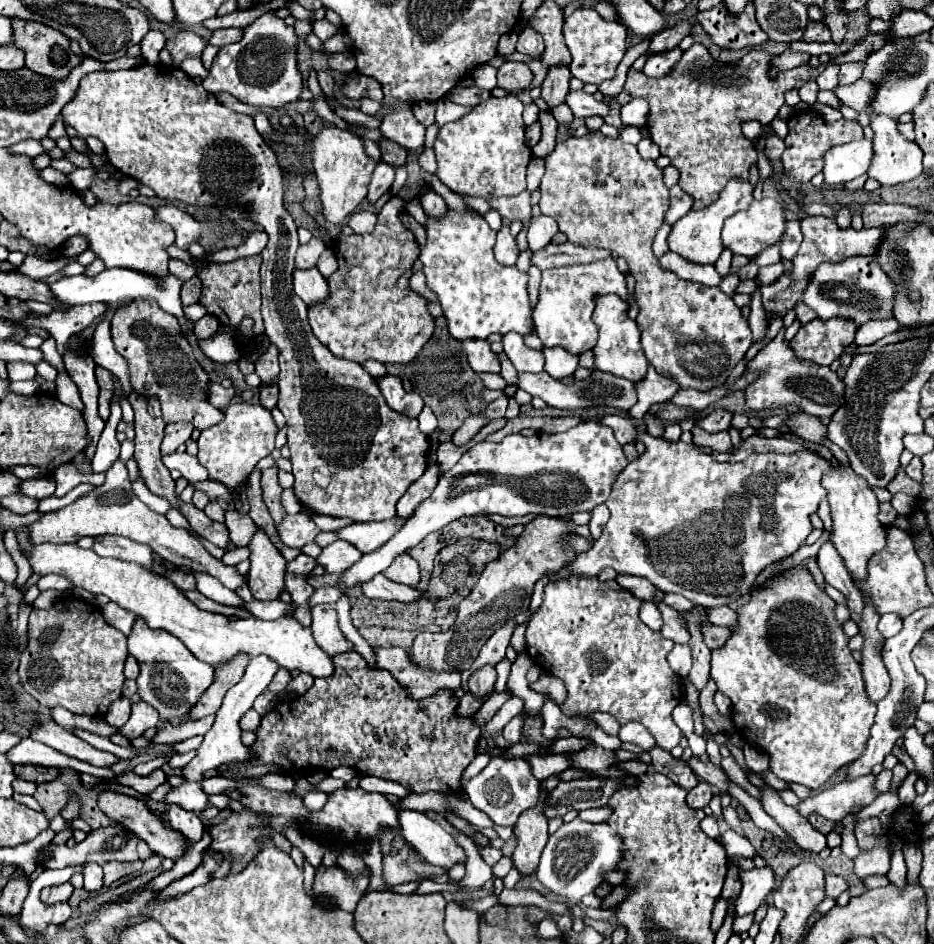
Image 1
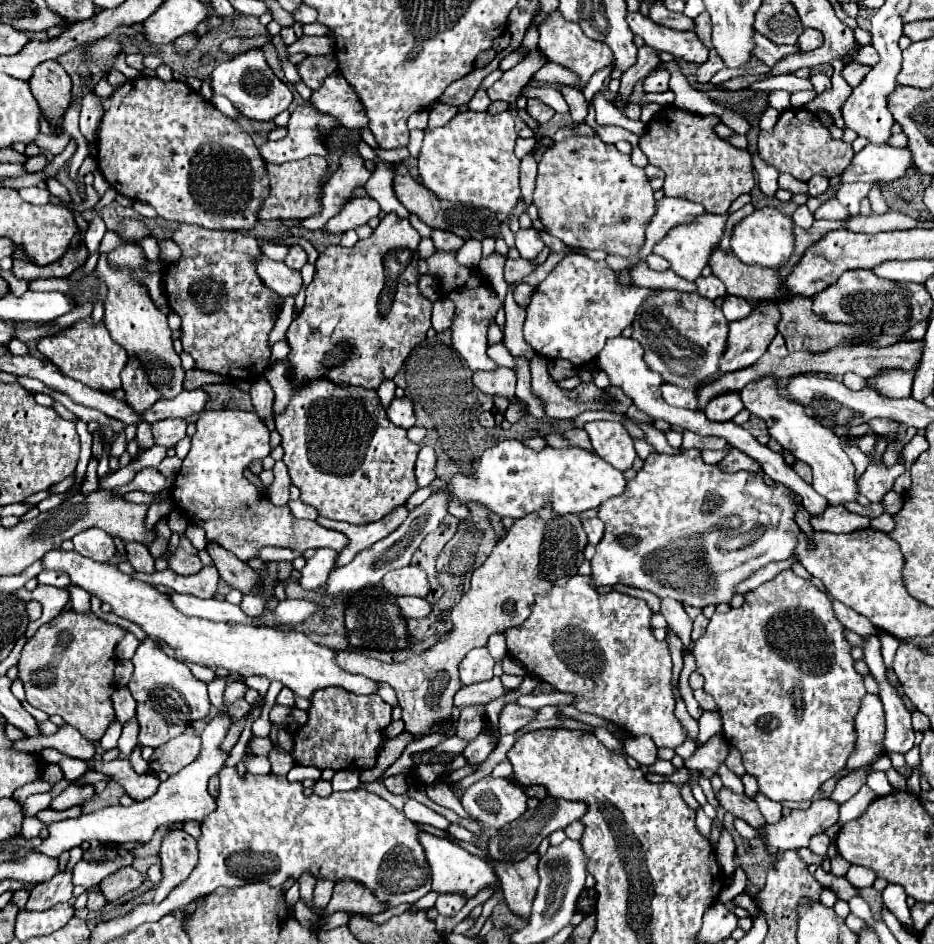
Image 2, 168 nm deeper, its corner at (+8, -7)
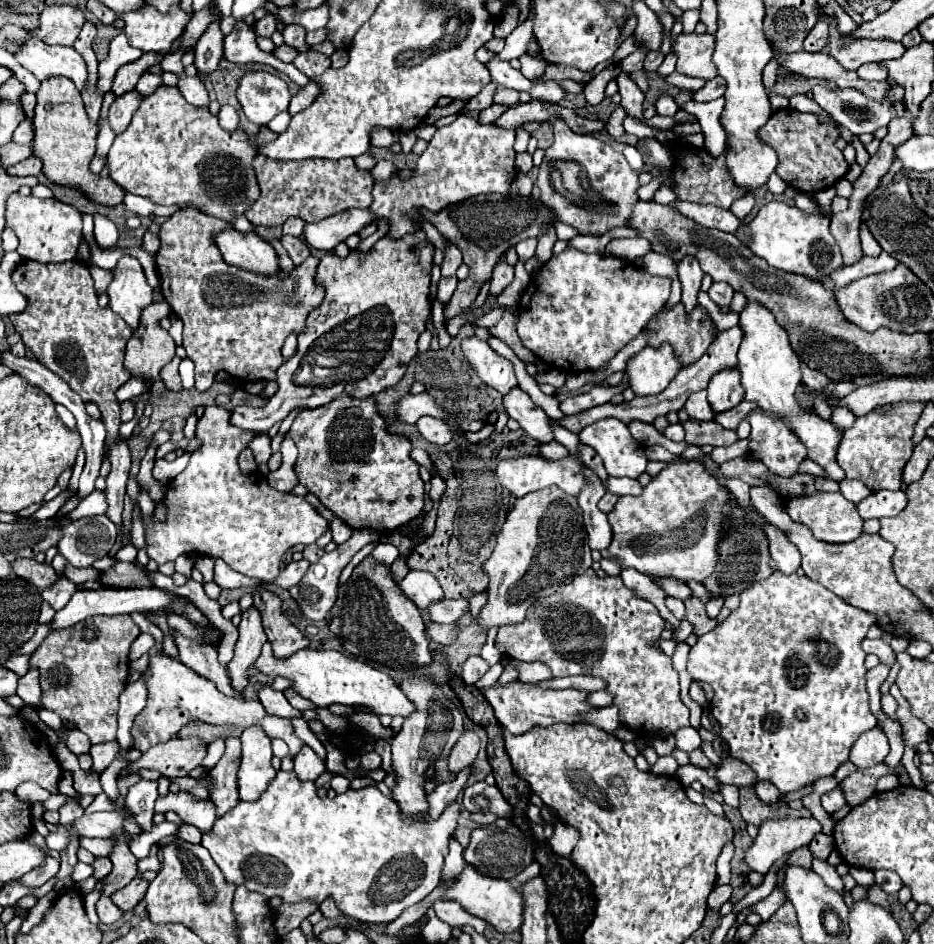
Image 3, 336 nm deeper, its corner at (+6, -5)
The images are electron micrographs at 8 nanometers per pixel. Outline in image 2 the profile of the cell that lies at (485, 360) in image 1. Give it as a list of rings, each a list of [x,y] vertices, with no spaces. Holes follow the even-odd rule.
[[[498,368],[496,372],[474,372],[472,376],[474,384],[478,390],[482,390],[484,394],[500,394],[510,398],[510,402],[516,400],[514,394],[514,386],[516,386],[516,376],[510,368]]]

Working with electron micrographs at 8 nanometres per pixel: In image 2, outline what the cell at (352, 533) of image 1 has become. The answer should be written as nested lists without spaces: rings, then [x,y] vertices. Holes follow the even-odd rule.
[[[206,410],[200,414],[196,422],[196,434],[192,436],[192,448],[182,462],[182,468],[174,480],[172,500],[178,510],[182,510],[188,520],[202,526],[206,530],[206,538],[218,542],[222,548],[234,552],[240,560],[250,560],[256,556],[258,548],[262,546],[278,546],[278,548],[292,548],[292,550],[334,548],[342,552],[348,546],[348,538],[336,530],[328,530],[318,526],[310,520],[298,520],[292,516],[288,506],[276,508],[268,502],[266,496],[258,498],[258,490],[250,484],[244,476],[244,470],[254,462],[266,456],[266,448],[270,450],[270,430],[268,426],[254,414],[244,410]]]

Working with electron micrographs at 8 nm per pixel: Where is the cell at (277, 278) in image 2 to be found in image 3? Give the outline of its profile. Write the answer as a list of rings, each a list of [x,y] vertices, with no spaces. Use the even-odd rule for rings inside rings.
[[[230,228],[218,232],[214,244],[218,246],[228,264],[240,266],[256,274],[278,272],[278,256],[274,248],[266,240],[262,240],[256,232],[238,232]]]

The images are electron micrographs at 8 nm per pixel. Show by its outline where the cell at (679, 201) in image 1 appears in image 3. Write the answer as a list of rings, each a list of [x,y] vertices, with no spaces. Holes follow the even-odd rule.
[[[680,200],[674,202],[672,206],[680,214],[684,214],[688,218],[694,218],[704,228],[716,228],[716,230],[734,234],[738,230],[738,226],[740,226],[740,220],[730,210],[724,210],[724,208],[718,208],[718,206],[692,204],[692,202],[680,202]]]

